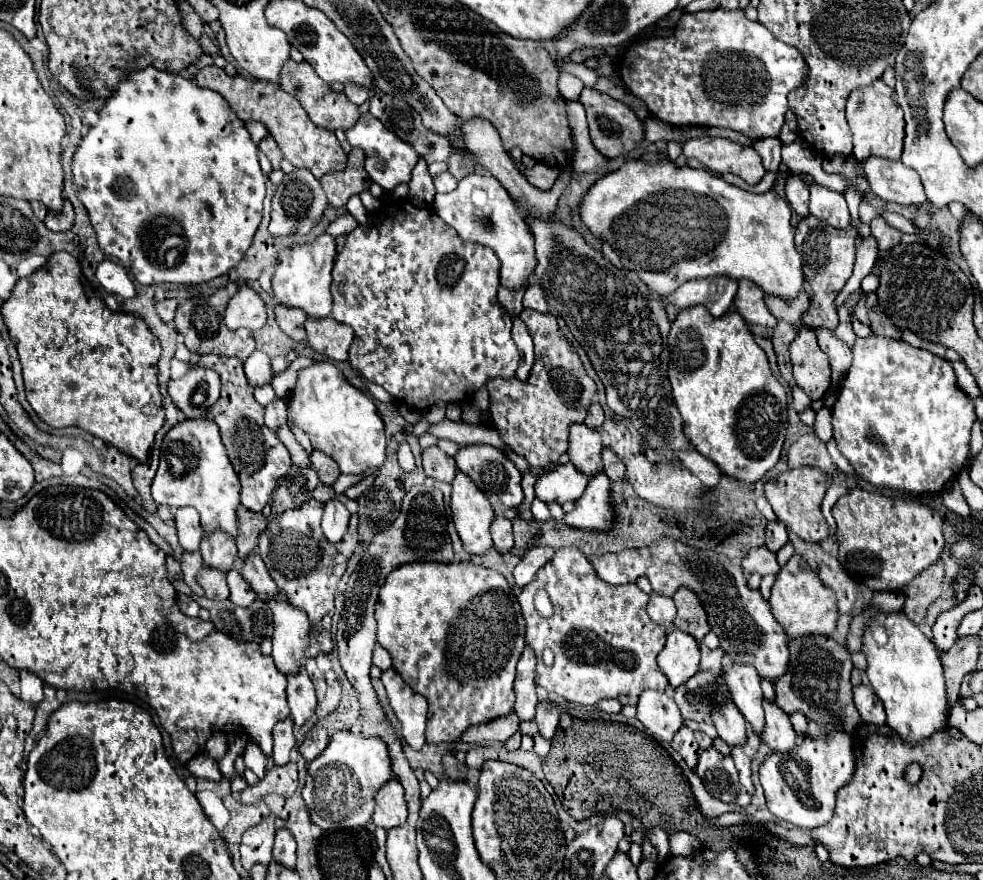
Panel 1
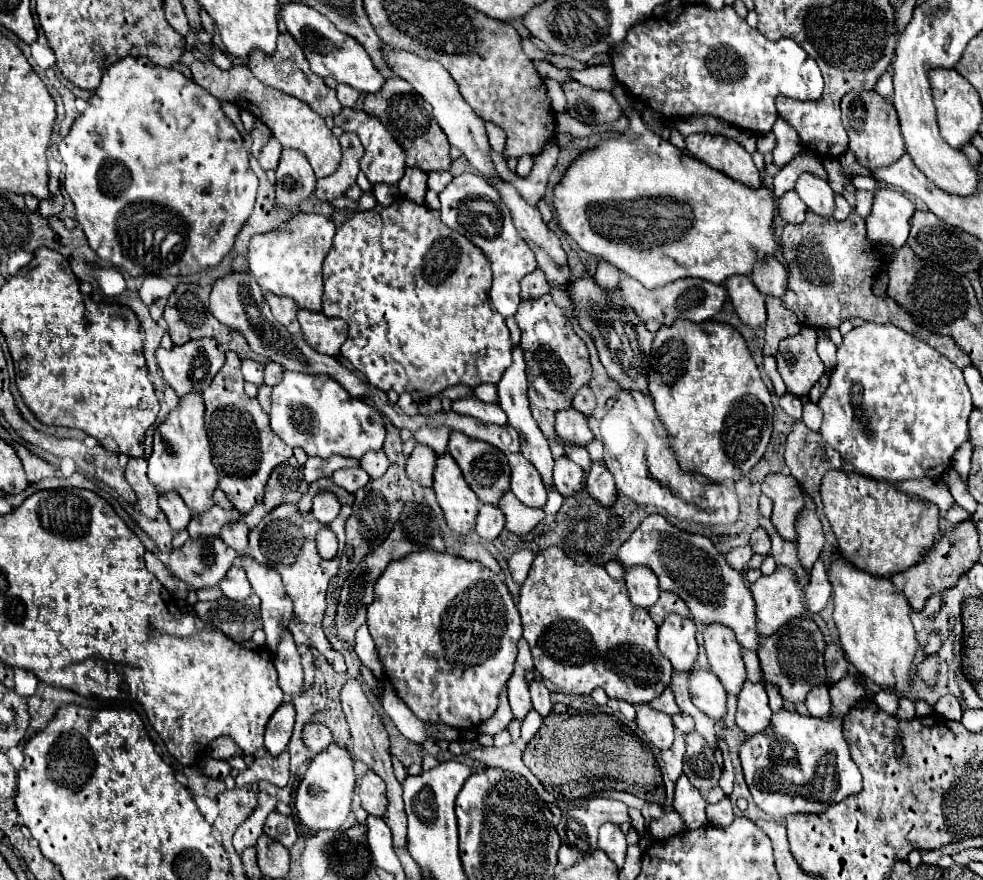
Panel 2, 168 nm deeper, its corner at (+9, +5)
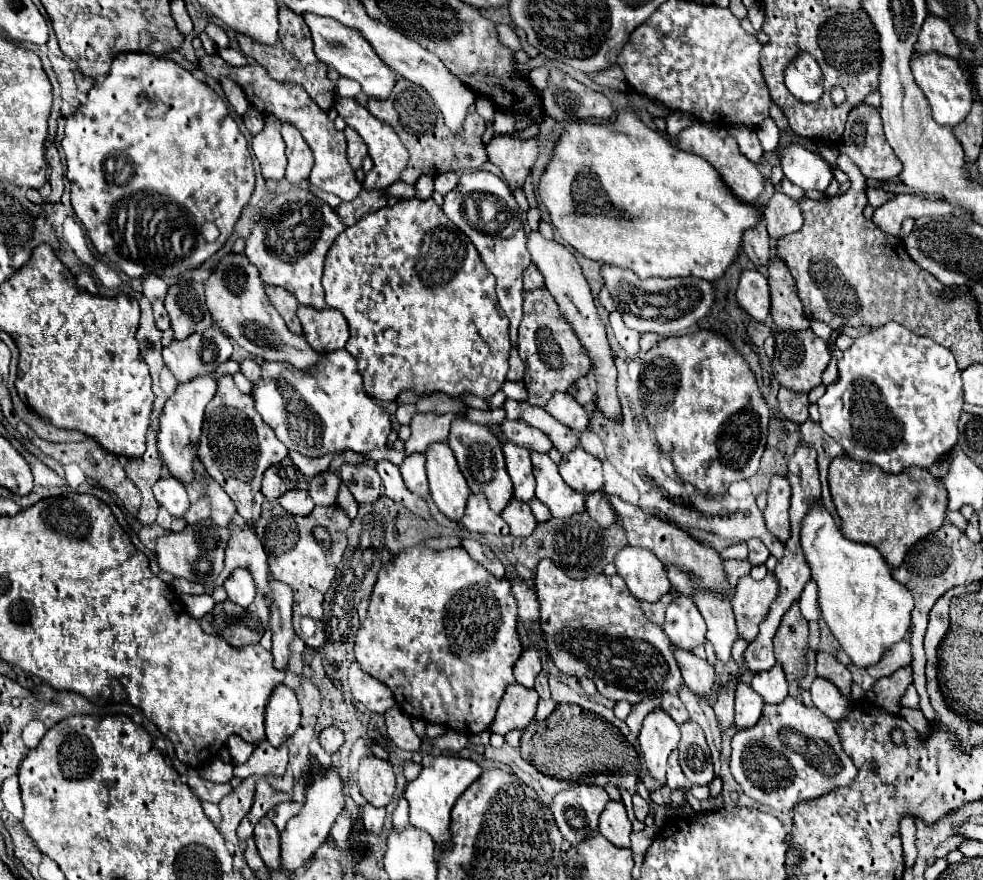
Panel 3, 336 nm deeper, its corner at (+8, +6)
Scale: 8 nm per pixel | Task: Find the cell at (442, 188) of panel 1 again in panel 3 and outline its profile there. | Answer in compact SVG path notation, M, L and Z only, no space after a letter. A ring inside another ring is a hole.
M443 173L439 177L435 177L435 191L439 191L441 195L447 195L451 189L455 189L459 183L459 177L457 173Z

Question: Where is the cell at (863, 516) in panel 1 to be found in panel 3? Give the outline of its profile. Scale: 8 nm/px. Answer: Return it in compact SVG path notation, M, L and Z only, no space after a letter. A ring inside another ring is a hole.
M841 455L829 465L829 487L841 517L843 535L857 543L877 547L891 567L901 565L905 553L919 539L937 531L945 523L947 493L943 483L931 475L929 469L913 465L905 469L905 473L893 475L879 465L859 463Z

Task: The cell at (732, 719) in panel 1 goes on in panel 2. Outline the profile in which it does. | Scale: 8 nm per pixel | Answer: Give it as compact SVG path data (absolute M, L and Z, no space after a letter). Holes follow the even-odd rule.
M692 670L690 694L694 706L698 706L714 722L720 722L726 714L726 692L720 680L710 670Z

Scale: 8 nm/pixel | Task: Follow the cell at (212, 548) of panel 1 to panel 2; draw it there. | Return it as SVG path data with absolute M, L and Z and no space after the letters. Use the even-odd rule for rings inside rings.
M212 506L212 510L208 510L208 514L192 516L186 530L188 530L192 540L196 540L196 538L218 538L222 526L232 524L242 516L244 514L240 514L236 508L234 510L224 510L220 506Z

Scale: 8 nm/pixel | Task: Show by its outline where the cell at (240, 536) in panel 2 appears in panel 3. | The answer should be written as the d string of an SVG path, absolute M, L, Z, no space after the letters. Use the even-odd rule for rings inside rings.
M205 477L205 485L207 485L207 499L211 505L211 519L217 525L227 527L237 513L233 501L227 497L227 493L221 489L221 485L213 477Z

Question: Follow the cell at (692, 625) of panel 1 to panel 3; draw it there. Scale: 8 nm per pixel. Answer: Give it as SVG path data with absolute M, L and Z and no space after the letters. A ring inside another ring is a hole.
M665 595L665 597L661 597L655 603L641 603L641 611L645 613L645 617L649 621L653 621L655 625L661 627L663 625L663 619L665 619L665 609L667 609L667 605L669 605L671 599L673 599L671 595Z

